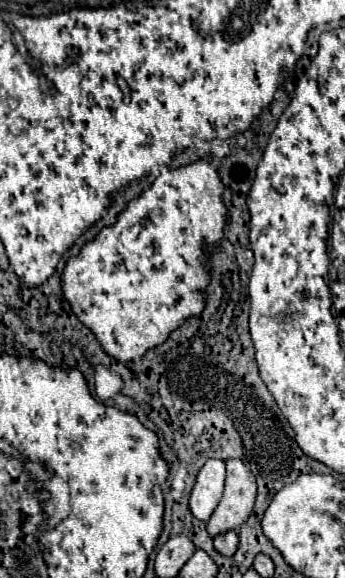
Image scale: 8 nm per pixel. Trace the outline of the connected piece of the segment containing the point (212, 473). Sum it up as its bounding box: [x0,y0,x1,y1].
[189,459,225,521]

